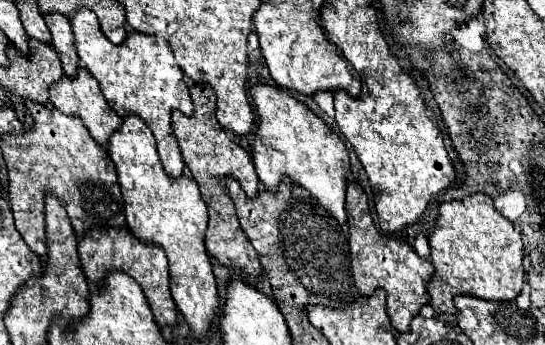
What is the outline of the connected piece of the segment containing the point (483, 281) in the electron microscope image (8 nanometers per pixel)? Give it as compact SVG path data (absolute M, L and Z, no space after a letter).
M471 194L463 200L443 202L429 234L429 246L435 274L427 282L427 290L435 312L455 314L453 298L457 294L473 294L485 300L513 300L525 284L521 234L495 210L487 194Z

